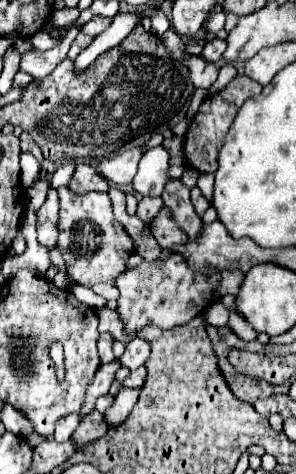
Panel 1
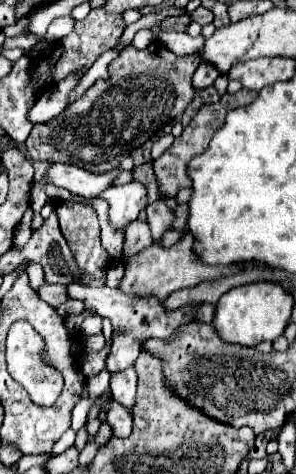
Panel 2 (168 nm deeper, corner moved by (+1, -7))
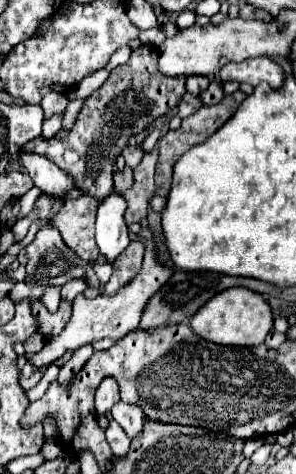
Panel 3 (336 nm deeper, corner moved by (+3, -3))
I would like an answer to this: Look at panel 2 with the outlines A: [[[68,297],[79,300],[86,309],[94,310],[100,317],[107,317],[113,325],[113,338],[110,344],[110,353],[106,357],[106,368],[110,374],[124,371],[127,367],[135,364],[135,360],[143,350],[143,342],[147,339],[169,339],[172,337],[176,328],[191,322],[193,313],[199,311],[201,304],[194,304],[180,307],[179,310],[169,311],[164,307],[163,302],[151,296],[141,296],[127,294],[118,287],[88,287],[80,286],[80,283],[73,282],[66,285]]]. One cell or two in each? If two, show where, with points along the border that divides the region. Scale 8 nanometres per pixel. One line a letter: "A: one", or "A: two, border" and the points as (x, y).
A: one

